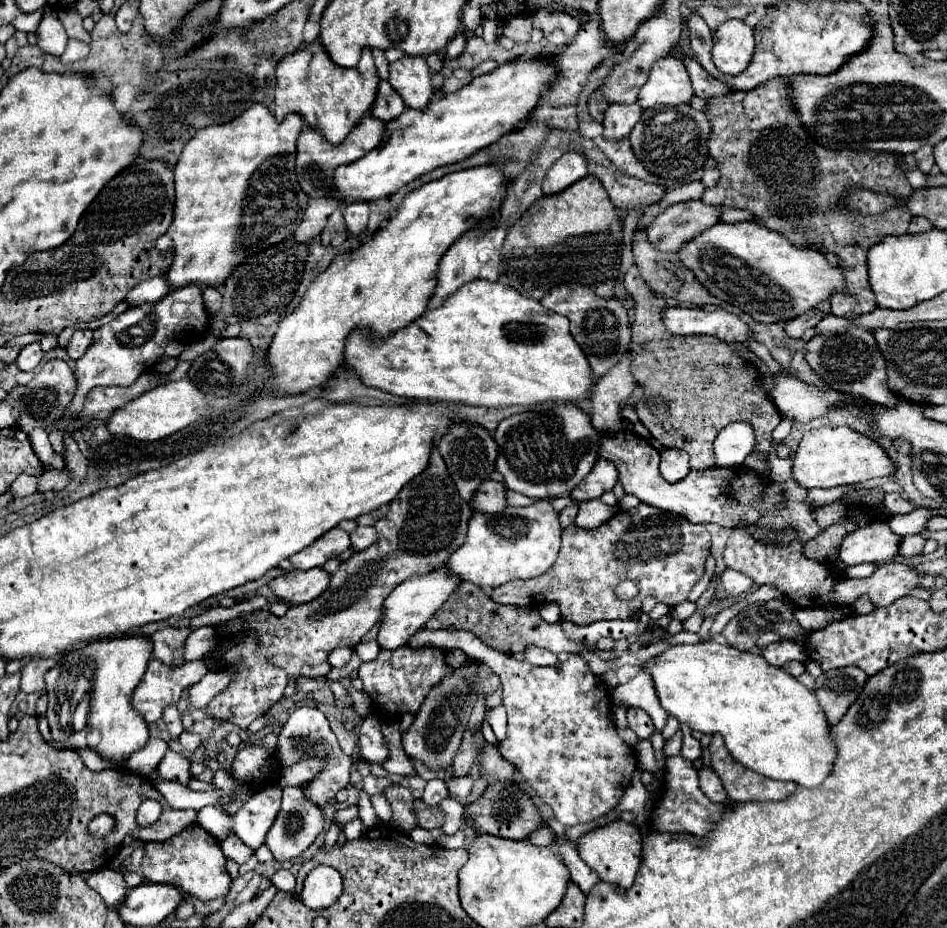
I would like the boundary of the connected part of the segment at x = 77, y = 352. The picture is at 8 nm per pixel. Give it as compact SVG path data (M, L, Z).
M76 330L76 332L74 332L70 344L66 346L66 352L68 352L70 360L82 358L82 354L86 352L86 348L88 348L90 342L92 342L92 334L94 334L94 330Z

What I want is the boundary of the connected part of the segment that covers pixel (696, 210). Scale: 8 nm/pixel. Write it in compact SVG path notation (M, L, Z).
M700 200L666 208L644 232L658 252L678 252L682 242L698 236L718 222L720 210Z

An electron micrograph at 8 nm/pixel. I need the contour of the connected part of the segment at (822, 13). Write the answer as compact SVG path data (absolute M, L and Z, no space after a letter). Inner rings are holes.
M788 2L778 8L770 8L764 20L754 28L756 32L756 50L752 54L750 66L736 76L722 74L712 62L712 36L710 28L702 18L692 14L688 18L690 30L690 48L702 68L728 84L732 90L754 90L762 82L768 82L776 76L796 76L796 74L830 74L836 72L848 56L862 52L872 34L872 18L866 8L858 2L832 4L832 2Z

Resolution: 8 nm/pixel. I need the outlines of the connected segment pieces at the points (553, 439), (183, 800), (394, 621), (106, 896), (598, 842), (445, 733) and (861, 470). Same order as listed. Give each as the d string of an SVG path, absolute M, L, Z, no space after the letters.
M550 406L540 412L510 416L496 428L498 444L496 468L510 490L530 498L560 498L590 472L598 458L598 438L602 434L590 424L590 416L578 406Z
M156 770L150 774L156 790L164 796L164 800L168 802L168 806L172 810L200 810L208 804L220 804L222 792L194 792L178 782L164 782L158 780Z
M446 568L434 570L434 574L408 578L408 582L402 582L400 586L396 586L396 590L392 590L390 596L384 600L378 638L376 638L378 644L382 648L390 648L390 650L408 644L408 640L414 634L418 634L426 628L426 622L434 616L434 612L446 602L446 598L456 588L458 588L458 582L454 582L454 578L450 578L450 574L446 574Z
M104 868L100 872L92 872L86 882L102 896L102 900L106 902L108 908L118 906L128 892L128 886L122 878L122 872L114 872L110 868Z
M616 820L616 822L610 822L606 826L586 832L576 842L576 850L578 850L580 858L598 874L600 880L610 882L614 886L630 888L634 884L634 876L640 866L640 846L642 846L640 842L642 842L642 836L640 836L640 830L636 824Z
M486 666L460 668L448 674L438 686L434 686L434 690L430 690L420 708L420 714L414 718L408 732L402 736L402 746L408 758L422 762L430 770L450 768L460 748L472 704L480 694L492 694L498 686L500 680L492 680L492 672L486 670Z
M822 426L818 430L806 432L798 444L792 464L792 478L806 490L858 484L870 478L890 476L892 472L894 464L884 454L884 450L874 440L848 426Z

